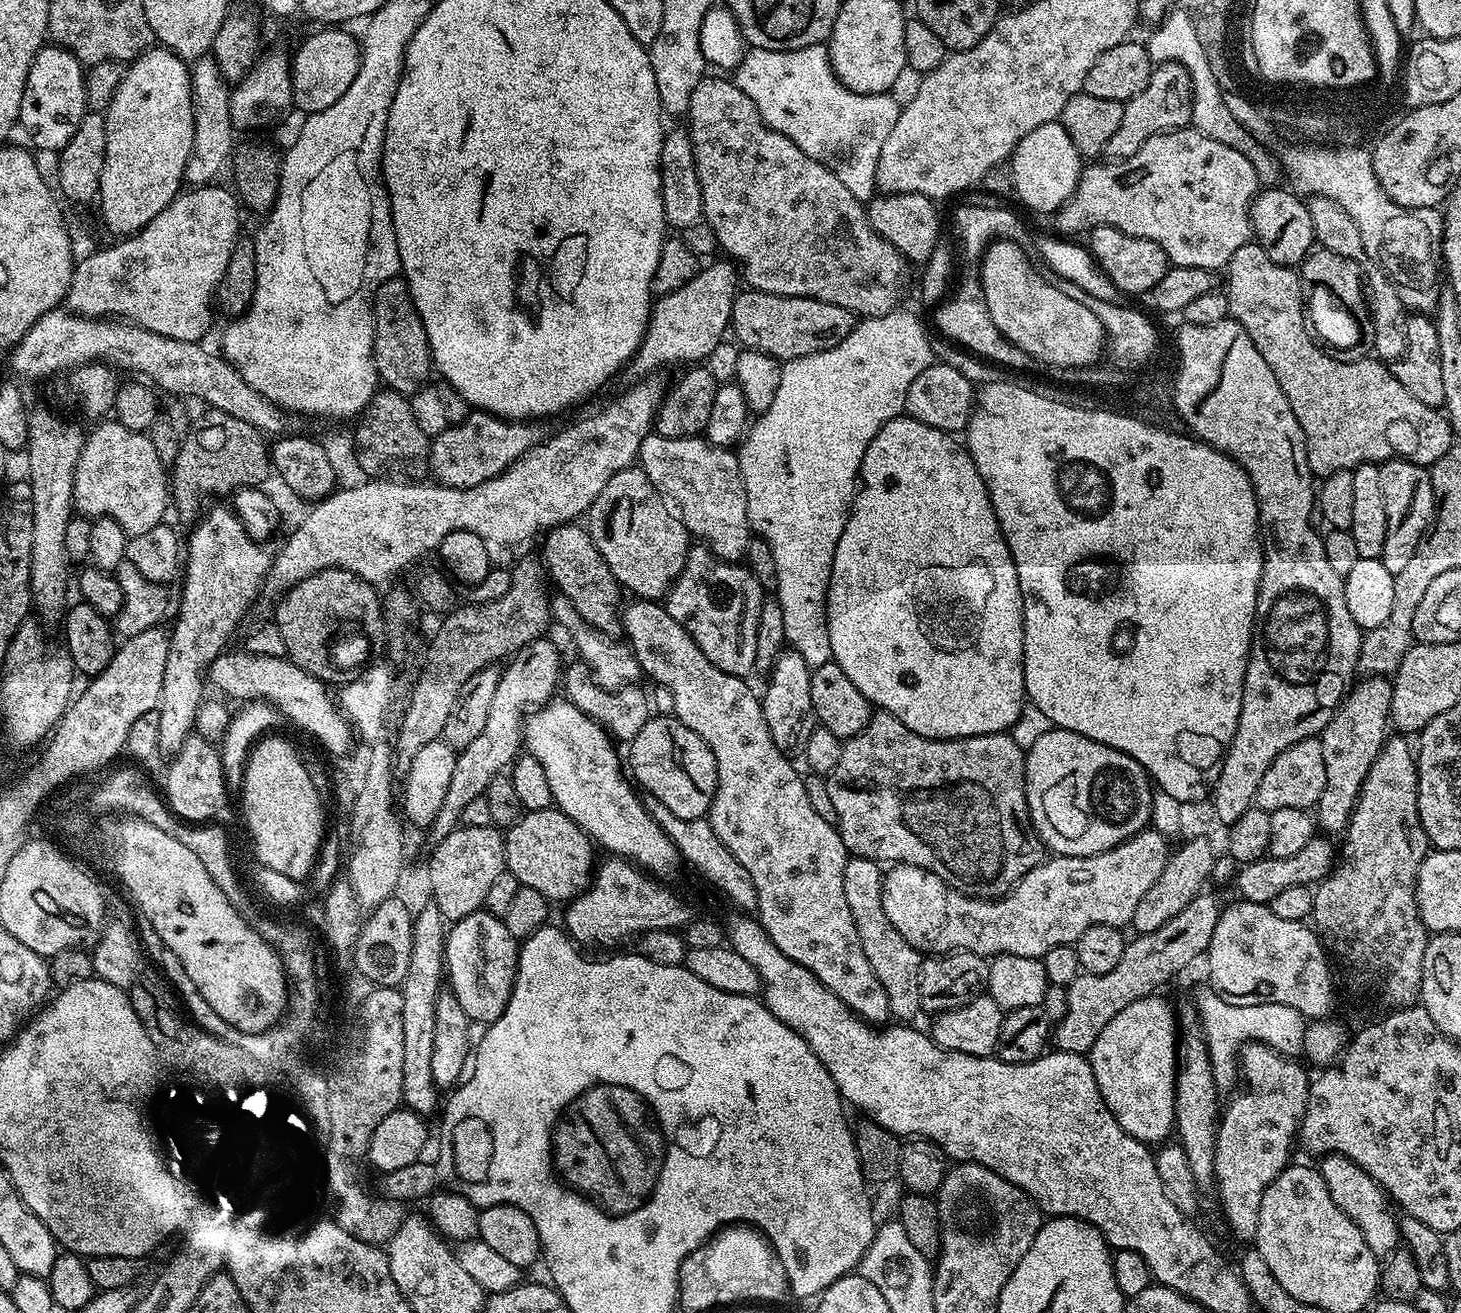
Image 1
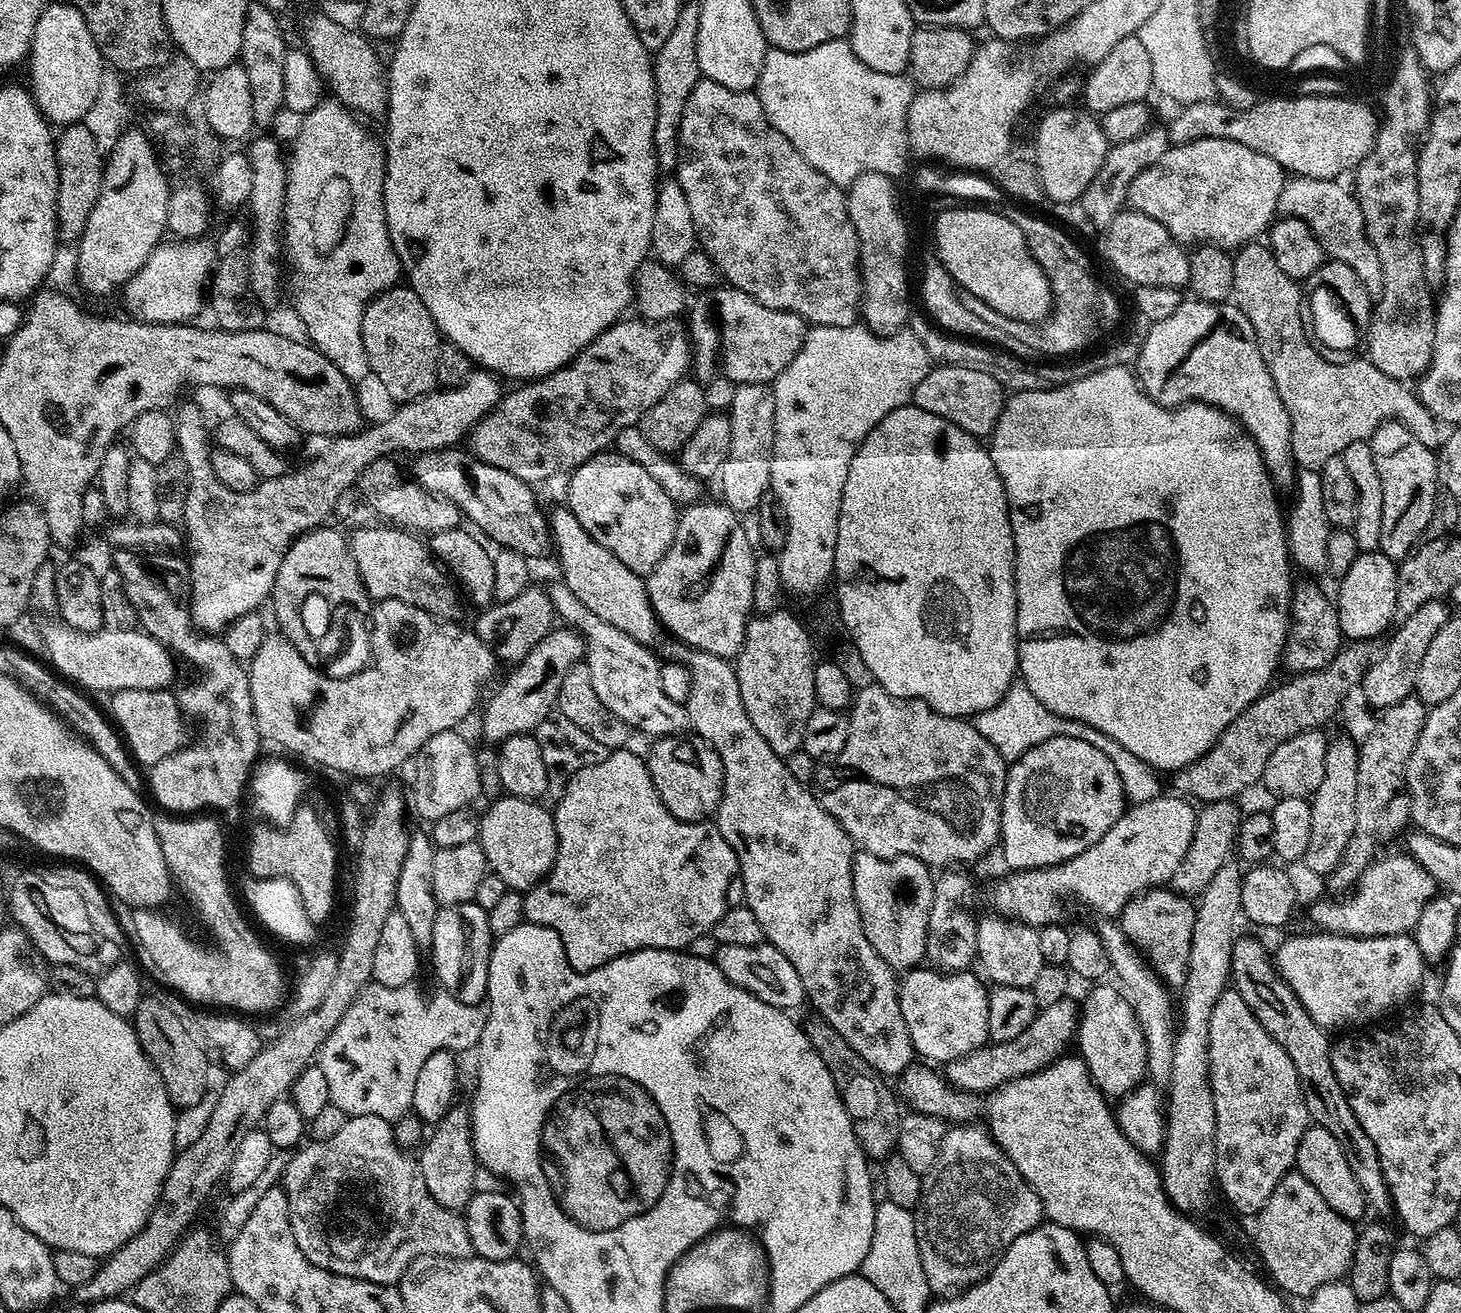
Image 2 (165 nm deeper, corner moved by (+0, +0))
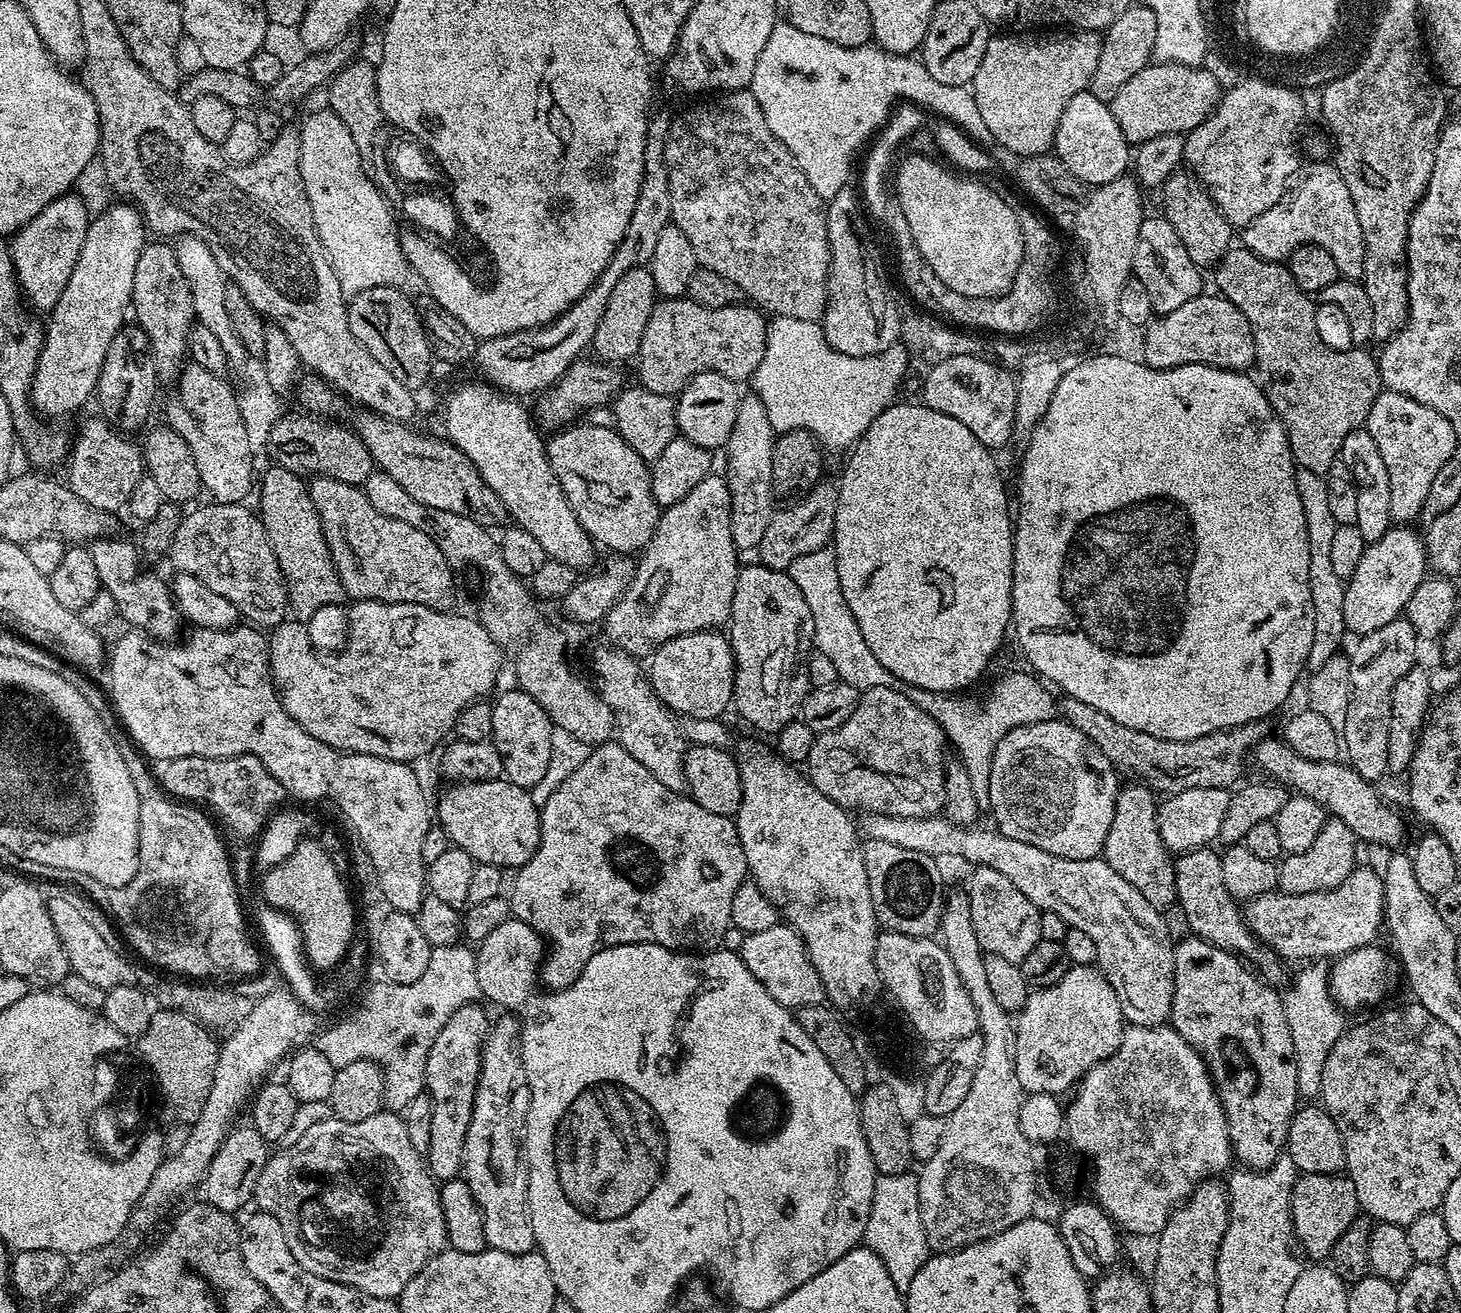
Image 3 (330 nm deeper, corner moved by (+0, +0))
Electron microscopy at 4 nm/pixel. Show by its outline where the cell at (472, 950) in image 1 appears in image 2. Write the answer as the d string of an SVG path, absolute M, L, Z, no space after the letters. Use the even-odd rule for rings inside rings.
M475 902L445 904L437 907L432 935L432 968L440 979L439 987L467 1004L480 1004L488 995L490 954L494 937L490 930L488 911Z

